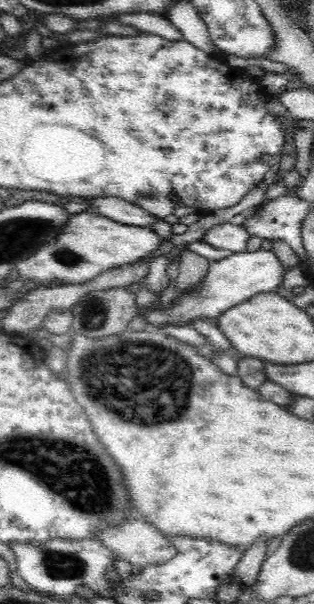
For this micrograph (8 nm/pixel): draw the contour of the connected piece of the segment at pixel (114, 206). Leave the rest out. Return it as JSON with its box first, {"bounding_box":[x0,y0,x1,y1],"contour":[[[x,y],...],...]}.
{"bounding_box":[86,197,159,227],"contour":[[[86,197],[88,209],[118,223],[136,227],[152,227],[159,217],[144,211],[139,205],[117,197]]]}

